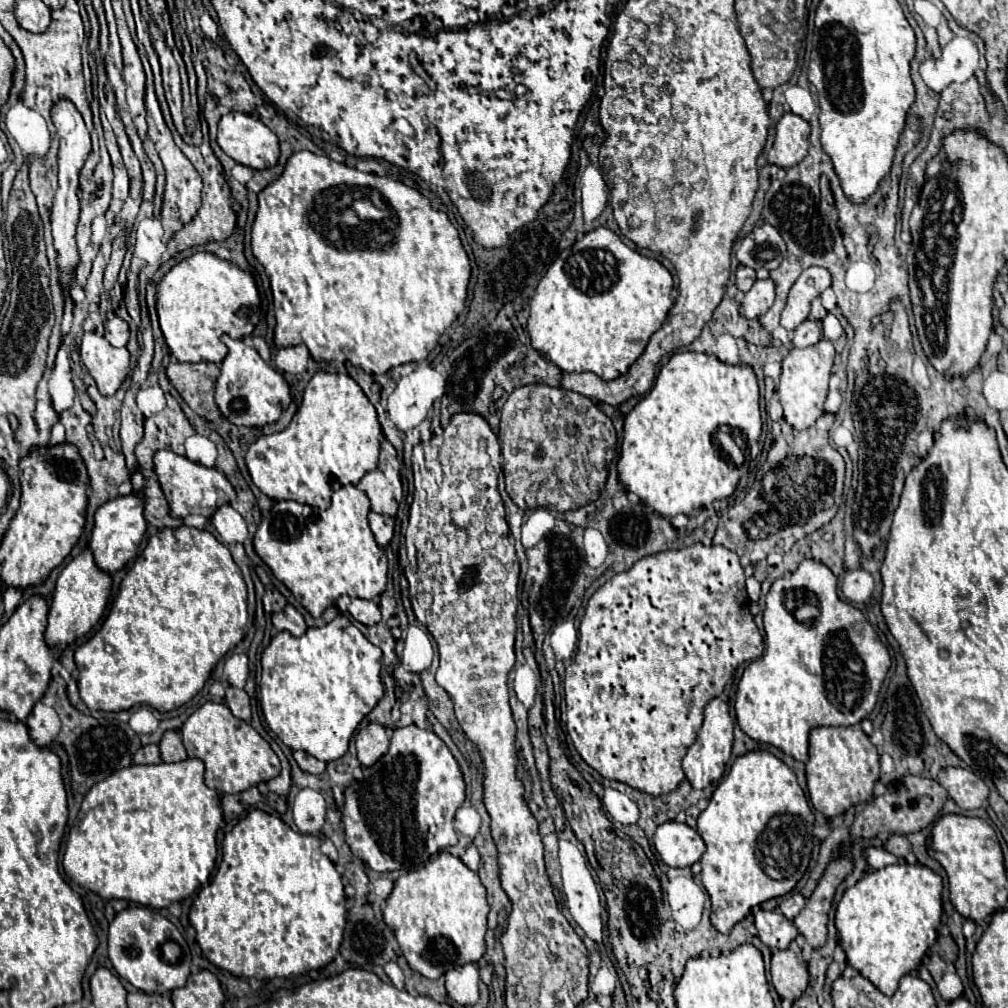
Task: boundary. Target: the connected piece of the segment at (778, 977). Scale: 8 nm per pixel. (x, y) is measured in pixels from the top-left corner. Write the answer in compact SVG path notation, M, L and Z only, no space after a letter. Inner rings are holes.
M792 941L784 951L774 951L770 973L772 985L782 999L794 1003L802 997L802 991L808 987L808 969L796 941Z

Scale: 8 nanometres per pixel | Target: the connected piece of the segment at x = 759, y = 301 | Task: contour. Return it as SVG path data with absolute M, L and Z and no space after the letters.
M758 279L754 287L744 297L744 315L746 319L762 317L774 303L776 295L776 283L772 279Z

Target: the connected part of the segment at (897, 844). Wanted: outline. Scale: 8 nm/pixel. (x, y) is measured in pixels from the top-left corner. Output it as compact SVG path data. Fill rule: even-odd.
M892 835L886 843L884 843L884 849L890 851L892 855L896 855L898 859L904 859L908 853L910 853L910 843L904 835Z

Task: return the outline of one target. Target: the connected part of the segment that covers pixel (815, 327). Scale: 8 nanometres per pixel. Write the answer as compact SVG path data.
M806 319L804 323L800 323L800 325L794 329L794 339L792 339L792 343L794 343L796 349L804 349L804 347L810 347L810 345L818 343L820 337L822 337L820 325L818 325L816 321Z

